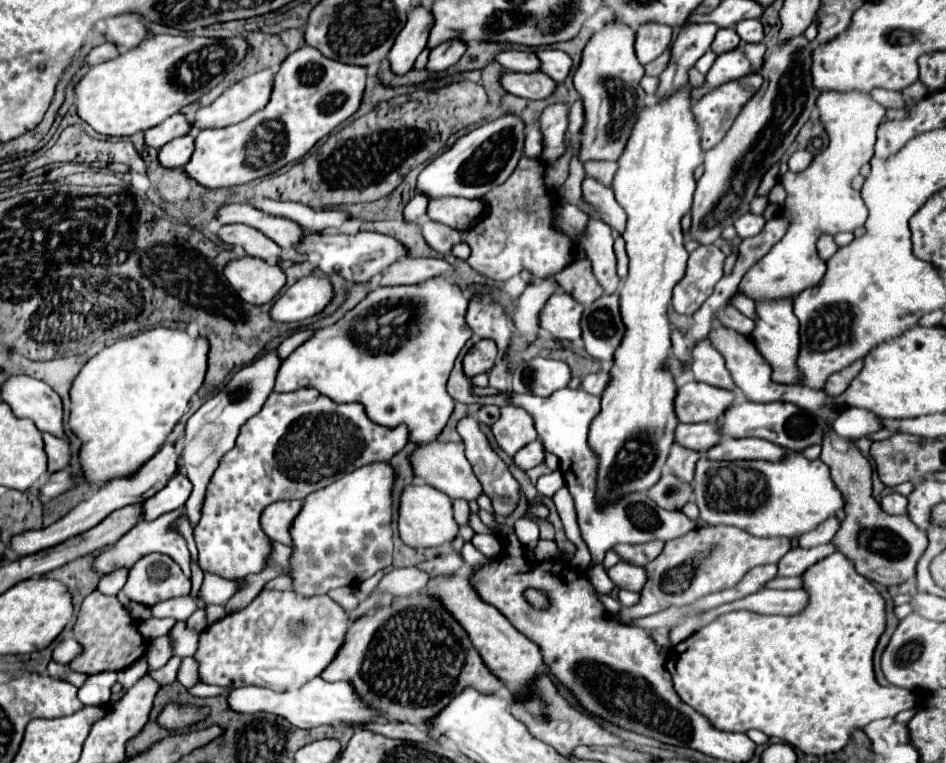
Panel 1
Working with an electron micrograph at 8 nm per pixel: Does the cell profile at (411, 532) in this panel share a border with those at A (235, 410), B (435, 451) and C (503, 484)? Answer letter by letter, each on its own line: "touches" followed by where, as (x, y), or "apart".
A: apart
B: touches (440, 491)
C: apart

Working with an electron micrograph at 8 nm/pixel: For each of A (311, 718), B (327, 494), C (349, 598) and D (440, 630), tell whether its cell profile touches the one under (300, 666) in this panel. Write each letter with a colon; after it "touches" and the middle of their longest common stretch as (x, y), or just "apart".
A: touches (274, 689)
B: touches (306, 596)
C: touches (337, 603)
D: touches (336, 650)

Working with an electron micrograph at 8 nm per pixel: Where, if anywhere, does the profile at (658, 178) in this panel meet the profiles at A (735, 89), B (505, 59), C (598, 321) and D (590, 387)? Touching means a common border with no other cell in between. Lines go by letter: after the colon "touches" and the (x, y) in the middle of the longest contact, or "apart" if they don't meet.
A: touches (697, 128)
B: apart
C: touches (620, 340)
D: touches (606, 384)

